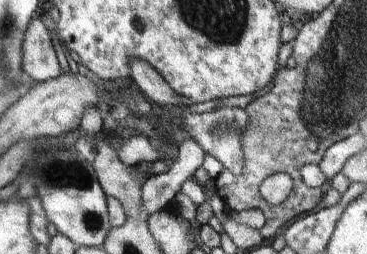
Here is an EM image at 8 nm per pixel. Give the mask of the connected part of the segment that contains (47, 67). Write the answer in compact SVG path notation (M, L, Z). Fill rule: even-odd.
M39 19L29 23L22 57L22 71L34 82L45 82L62 75L50 32Z

